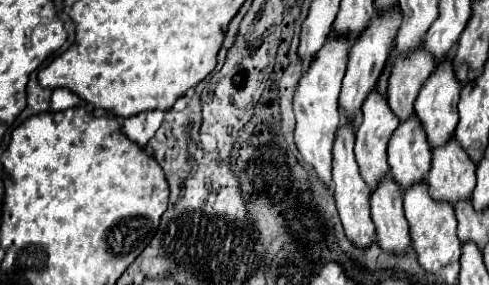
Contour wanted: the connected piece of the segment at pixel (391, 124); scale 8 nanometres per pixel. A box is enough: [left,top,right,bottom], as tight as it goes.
[355,86,399,190]

